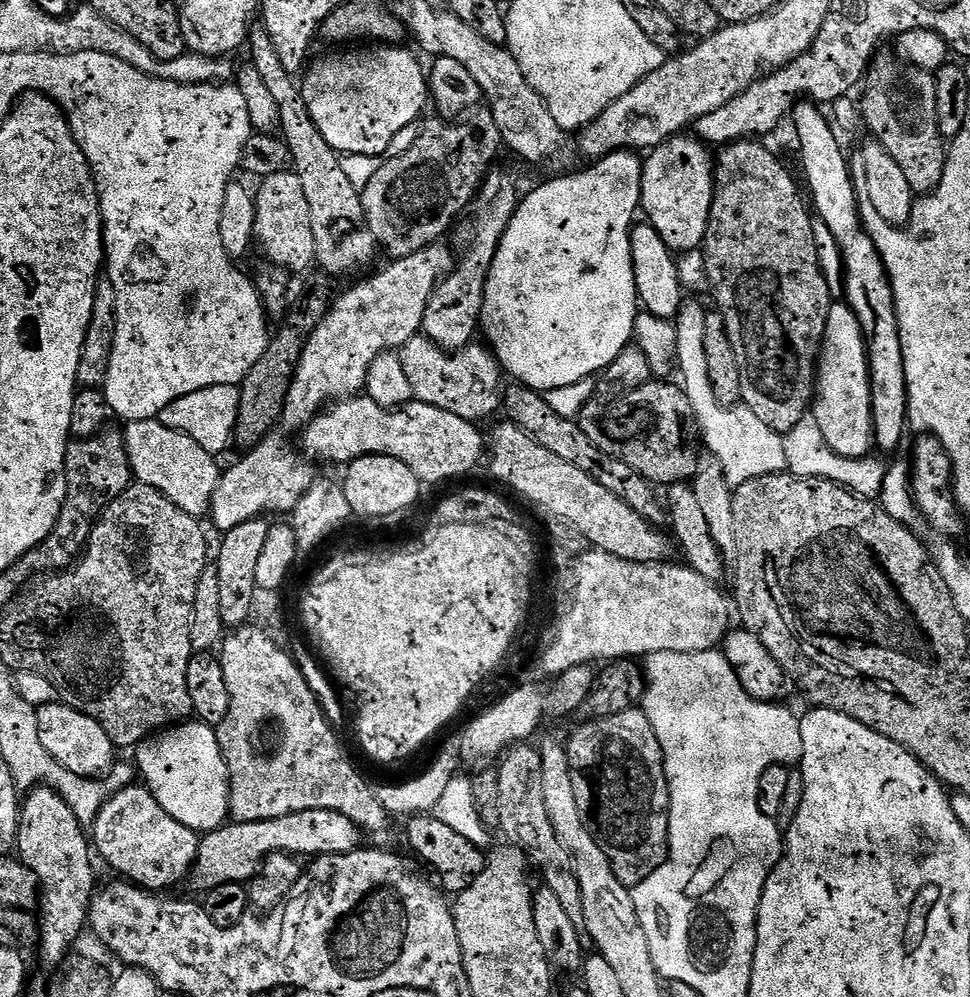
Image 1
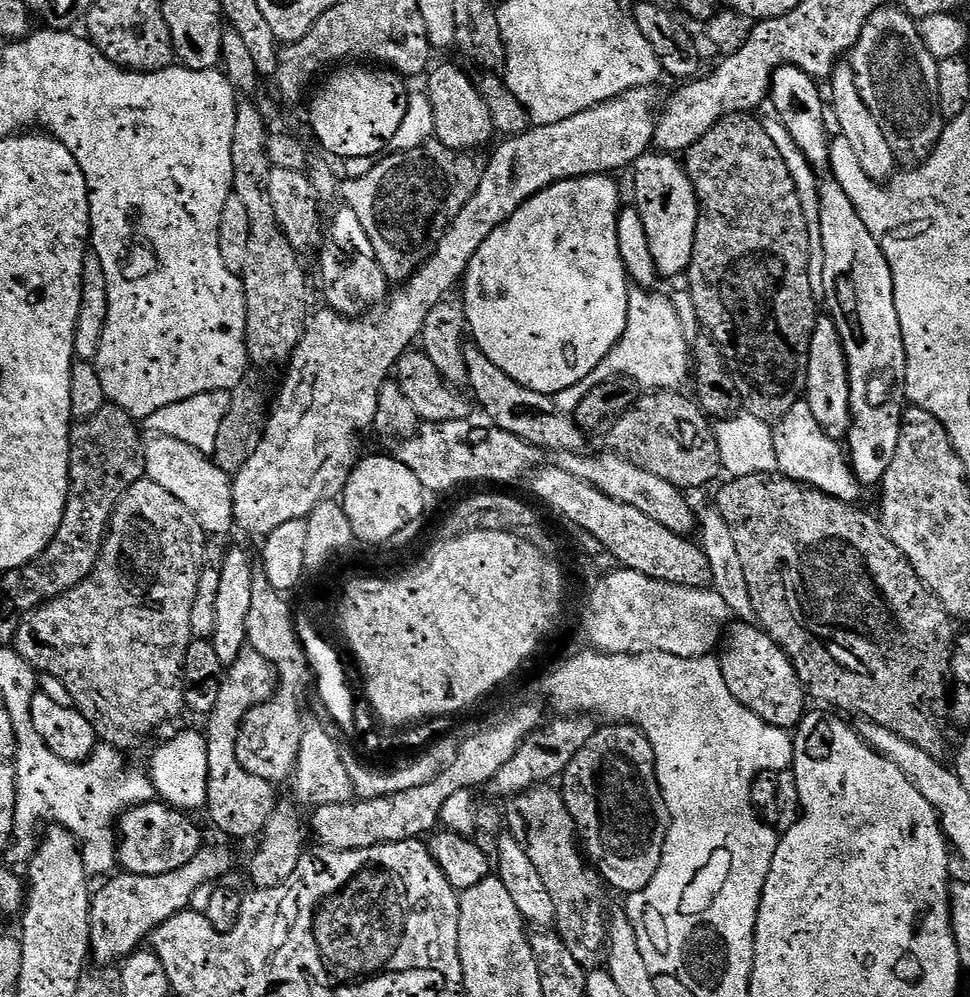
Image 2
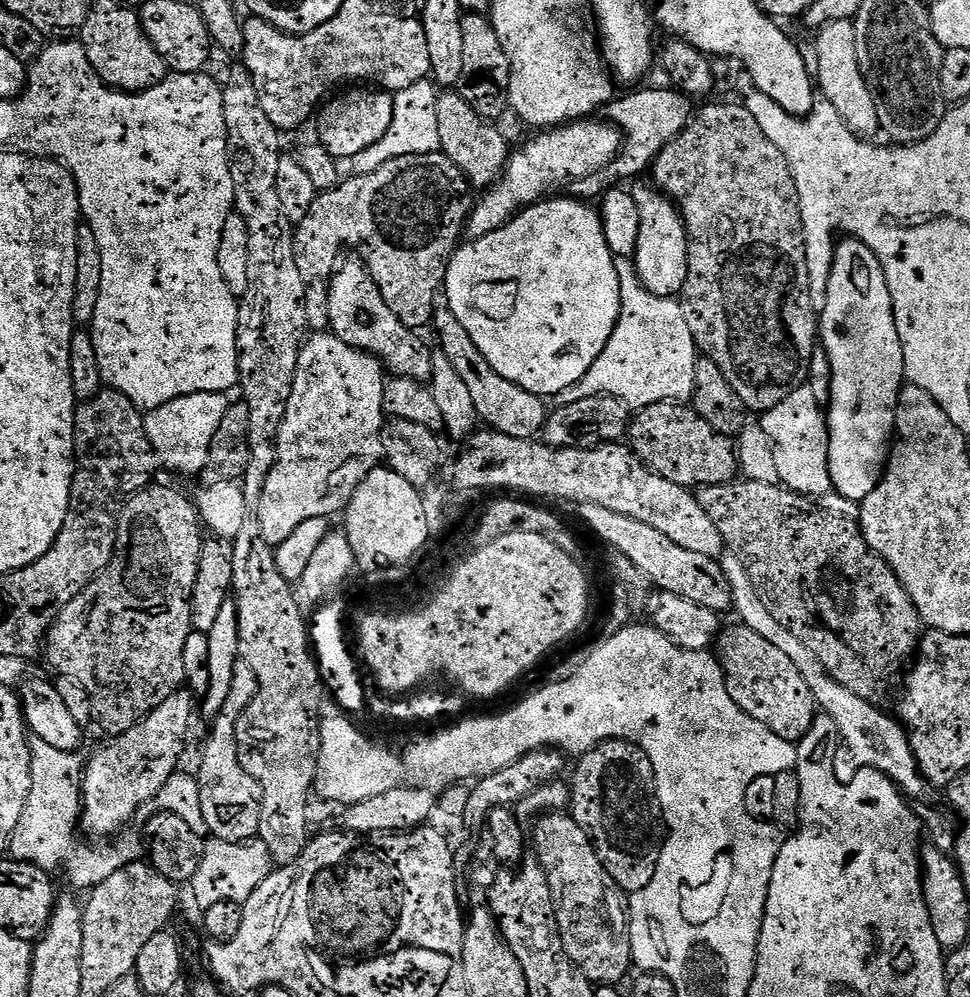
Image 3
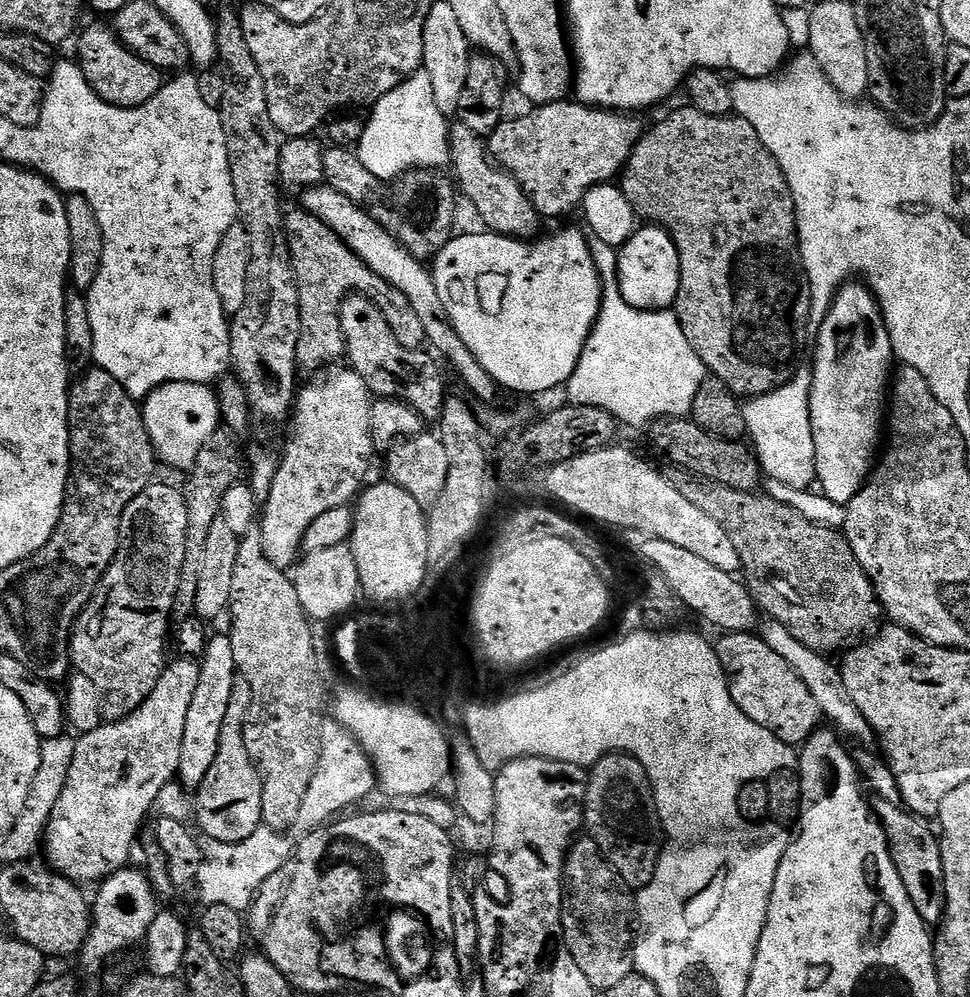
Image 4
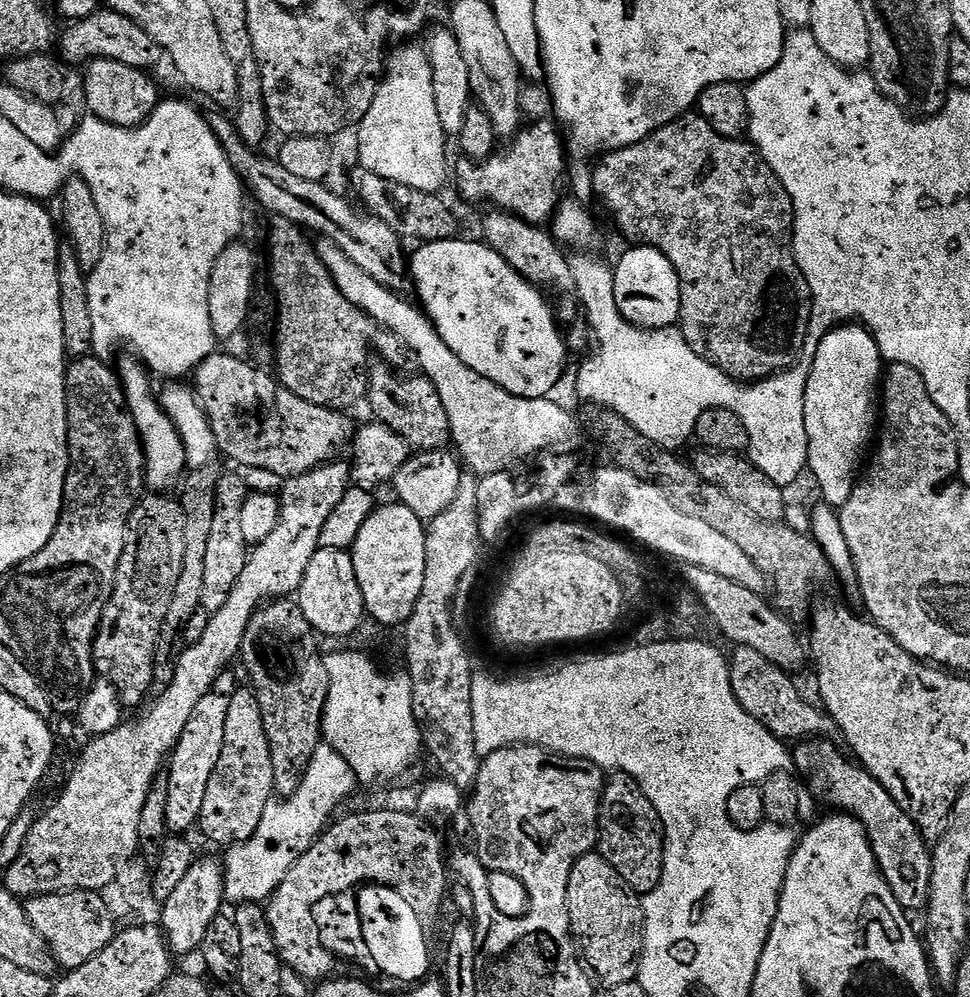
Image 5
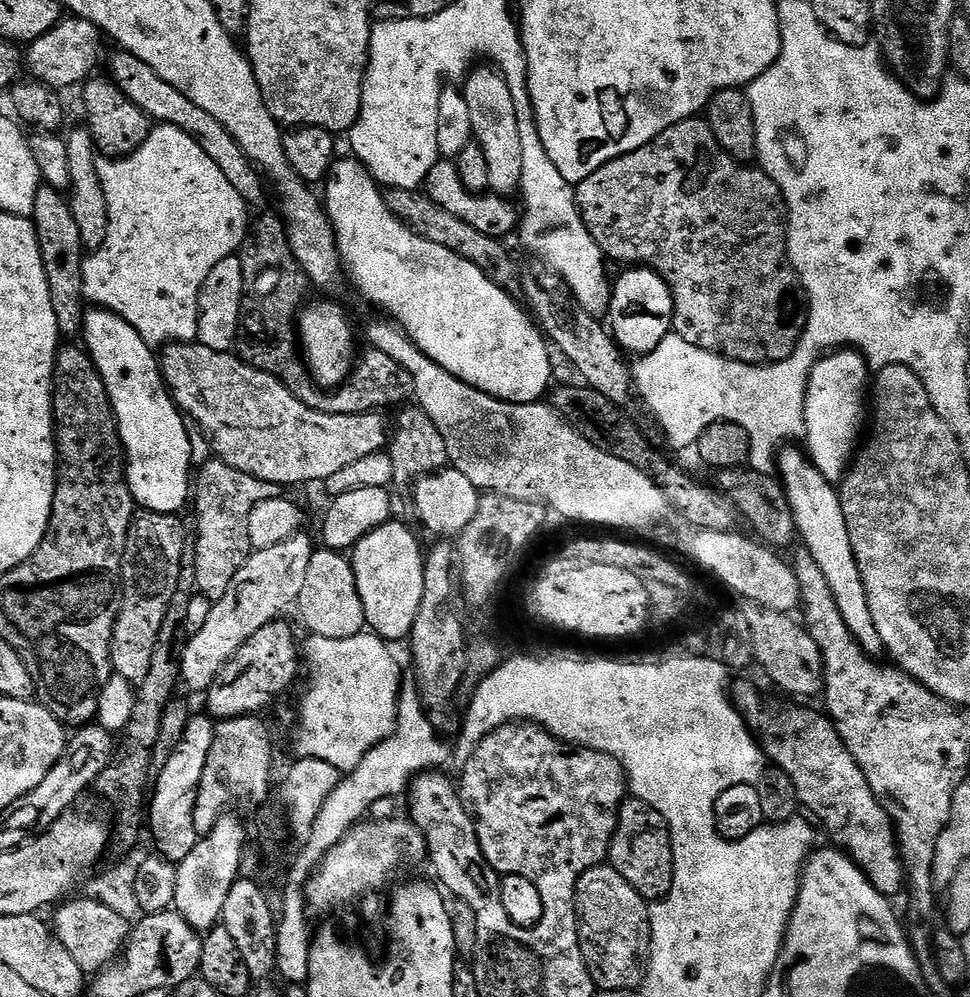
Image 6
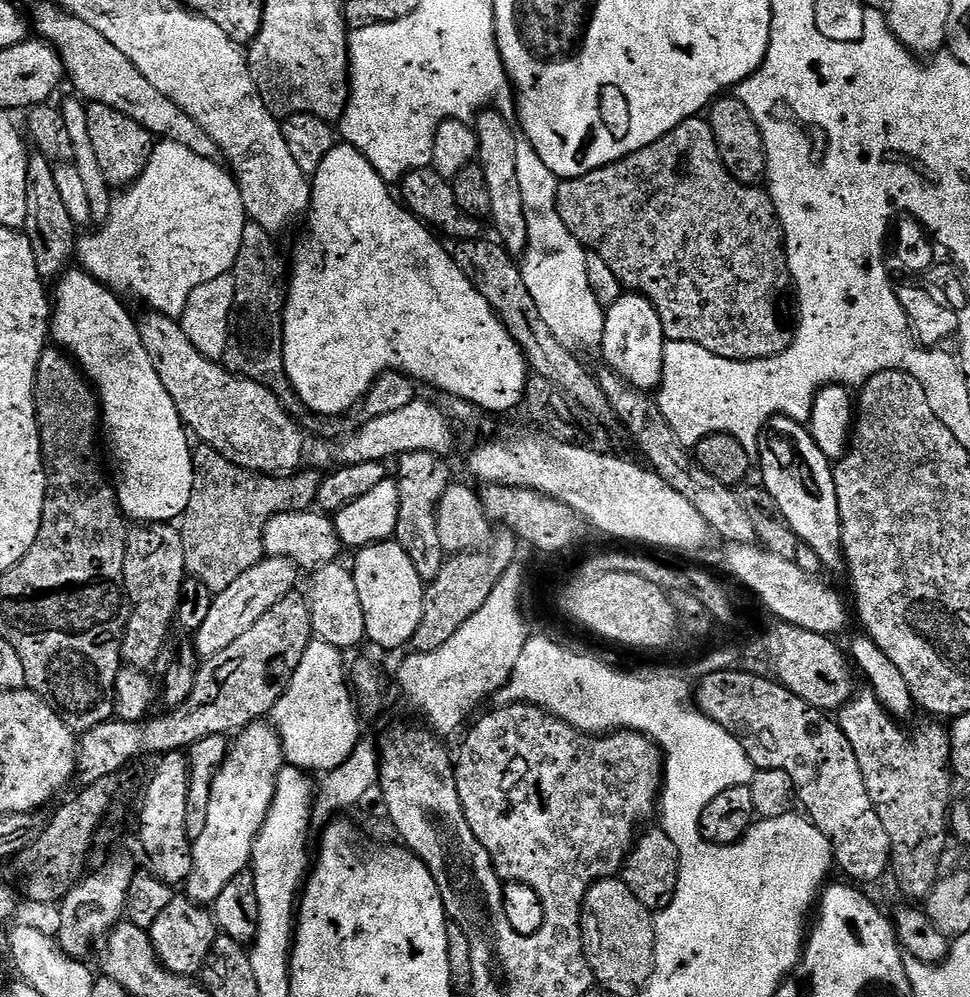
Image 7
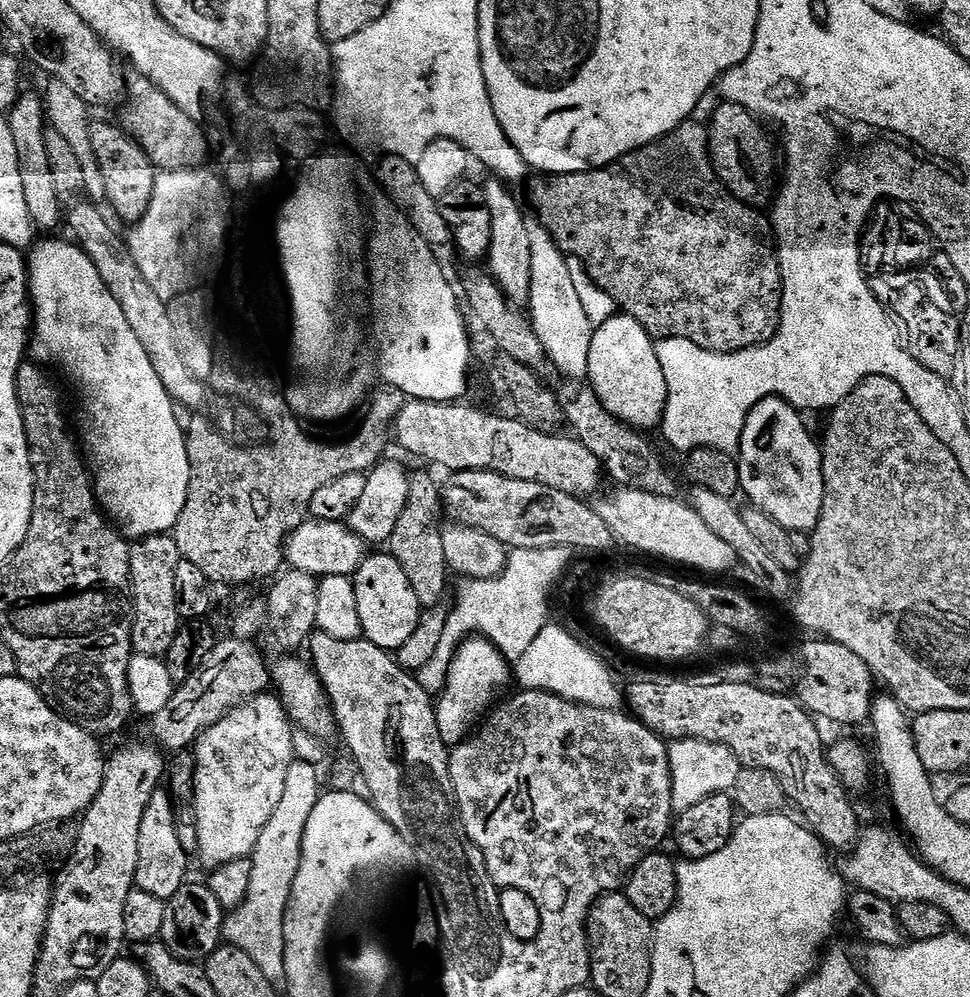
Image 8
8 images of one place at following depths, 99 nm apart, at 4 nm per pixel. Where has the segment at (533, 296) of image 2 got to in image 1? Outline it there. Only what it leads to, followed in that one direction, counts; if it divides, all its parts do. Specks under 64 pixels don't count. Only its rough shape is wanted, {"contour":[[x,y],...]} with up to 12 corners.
{"contour":[[641,157],[540,184],[482,336],[546,394],[633,343]]}

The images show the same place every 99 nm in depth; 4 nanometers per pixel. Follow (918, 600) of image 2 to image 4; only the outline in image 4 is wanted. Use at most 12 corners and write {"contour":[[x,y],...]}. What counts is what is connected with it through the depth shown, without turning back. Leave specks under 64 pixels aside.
{"contour":[[675,481],[755,603],[824,654],[884,608],[843,531],[765,494]]}

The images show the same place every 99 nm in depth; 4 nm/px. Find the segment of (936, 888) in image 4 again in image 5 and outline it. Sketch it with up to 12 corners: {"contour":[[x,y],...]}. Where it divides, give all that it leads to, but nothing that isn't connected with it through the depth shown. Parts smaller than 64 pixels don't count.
{"contour":[[827,738],[795,745],[813,794],[862,824],[904,911],[930,898],[932,848]]}

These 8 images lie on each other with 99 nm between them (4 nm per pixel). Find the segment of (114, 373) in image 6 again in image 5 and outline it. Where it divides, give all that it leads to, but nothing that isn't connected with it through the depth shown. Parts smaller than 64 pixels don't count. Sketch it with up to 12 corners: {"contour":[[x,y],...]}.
{"contour":[[139,360],[118,367],[144,447],[147,487],[168,490],[188,459]]}

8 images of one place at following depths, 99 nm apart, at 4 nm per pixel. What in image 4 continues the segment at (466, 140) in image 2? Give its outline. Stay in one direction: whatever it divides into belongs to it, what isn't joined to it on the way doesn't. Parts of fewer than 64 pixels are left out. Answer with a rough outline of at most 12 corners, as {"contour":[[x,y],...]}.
{"contour":[[451,125],[450,168],[481,225],[525,242],[542,217],[485,141]]}

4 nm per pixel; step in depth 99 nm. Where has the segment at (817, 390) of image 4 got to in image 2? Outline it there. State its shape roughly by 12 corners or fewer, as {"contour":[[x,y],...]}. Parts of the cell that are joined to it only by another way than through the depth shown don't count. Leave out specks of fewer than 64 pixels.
{"contour":[[842,186],[820,190],[822,304],[848,363],[846,445],[884,479],[906,407],[894,278]]}

